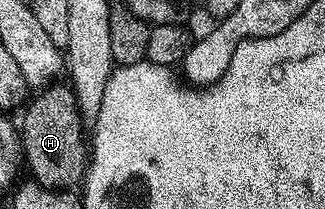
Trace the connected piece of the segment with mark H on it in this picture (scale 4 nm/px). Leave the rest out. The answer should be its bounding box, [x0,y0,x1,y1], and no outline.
[19,84,91,191]

